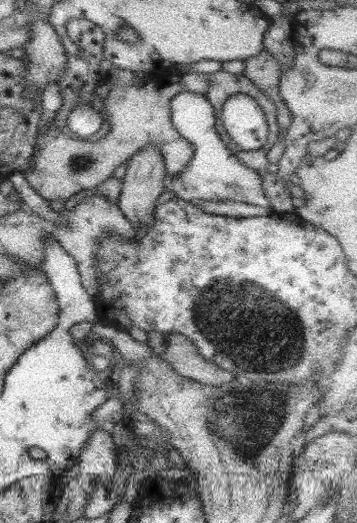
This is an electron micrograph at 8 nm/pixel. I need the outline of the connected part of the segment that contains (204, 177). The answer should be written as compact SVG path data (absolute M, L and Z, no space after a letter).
M180 91L170 100L171 123L194 147L190 162L177 175L167 180L166 189L182 200L238 201L271 208L265 197L260 175L234 156L220 140L215 129L215 110L204 96Z

